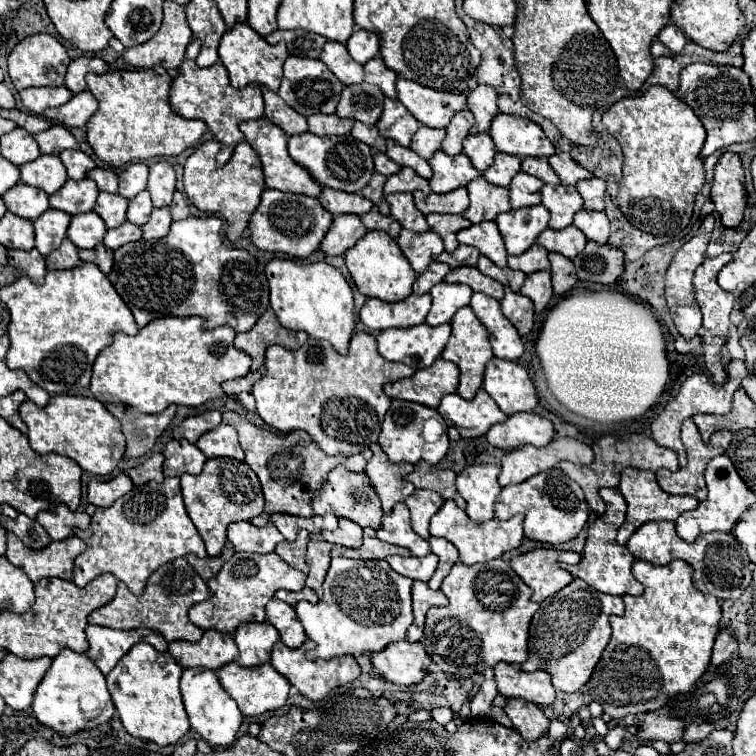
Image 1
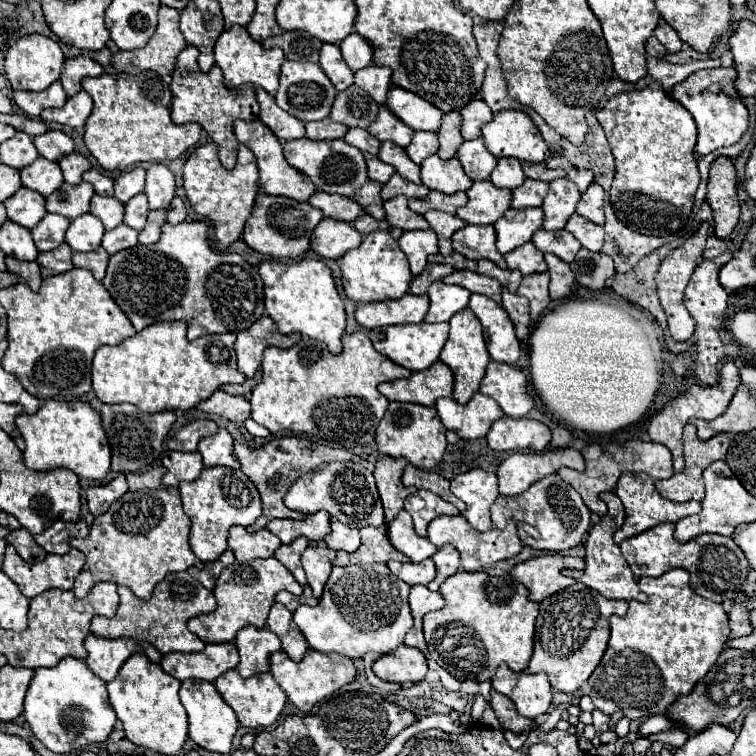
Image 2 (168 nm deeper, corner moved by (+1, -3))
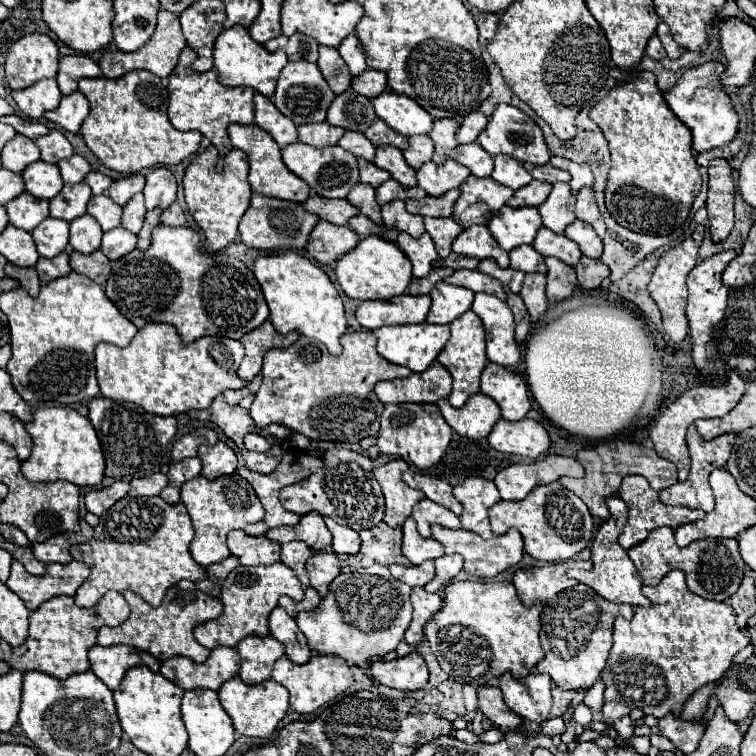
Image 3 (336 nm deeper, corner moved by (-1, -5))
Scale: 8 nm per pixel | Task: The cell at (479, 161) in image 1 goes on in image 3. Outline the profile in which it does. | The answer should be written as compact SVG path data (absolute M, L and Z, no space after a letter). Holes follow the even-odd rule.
M478 142L456 146L456 150L450 150L448 156L452 160L464 164L474 176L490 176L492 174L494 160Z

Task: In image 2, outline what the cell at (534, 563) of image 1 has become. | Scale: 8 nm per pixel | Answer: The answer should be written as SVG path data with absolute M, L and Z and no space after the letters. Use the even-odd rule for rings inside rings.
M538 556L516 564L512 568L512 576L530 590L532 602L542 602L546 596L552 596L576 582L574 578L566 578L562 568L562 556Z

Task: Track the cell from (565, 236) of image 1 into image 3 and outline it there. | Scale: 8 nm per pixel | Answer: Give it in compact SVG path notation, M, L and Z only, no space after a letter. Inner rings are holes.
M540 228L538 234L536 234L536 240L532 244L542 256L554 256L554 258L560 258L562 262L574 266L578 262L578 258L582 256L580 248L576 246L576 242L572 242L570 238L562 236L562 234L556 234L548 228Z

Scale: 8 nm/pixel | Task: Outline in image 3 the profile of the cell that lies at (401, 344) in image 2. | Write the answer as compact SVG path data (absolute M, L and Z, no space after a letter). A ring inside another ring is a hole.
M406 324L406 326L384 326L378 328L376 332L378 344L376 350L382 354L382 358L386 358L388 362L400 364L400 366L408 366L412 372L424 372L440 354L440 350L444 348L444 344L450 338L450 328L448 326L436 326L436 324Z

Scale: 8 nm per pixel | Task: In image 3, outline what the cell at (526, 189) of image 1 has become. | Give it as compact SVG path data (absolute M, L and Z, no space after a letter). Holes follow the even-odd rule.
M532 180L524 188L518 188L514 196L508 200L508 206L518 208L518 206L540 206L544 198L550 194L552 184L542 182L542 180Z

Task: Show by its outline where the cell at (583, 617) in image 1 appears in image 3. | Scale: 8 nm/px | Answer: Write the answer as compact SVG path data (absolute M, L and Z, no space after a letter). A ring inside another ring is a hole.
M576 584L550 598L542 610L540 640L546 656L536 664L540 672L550 674L554 684L562 690L586 690L598 678L606 666L612 648L612 624L616 616L630 620L634 616L632 606L612 604L598 596L586 584Z

